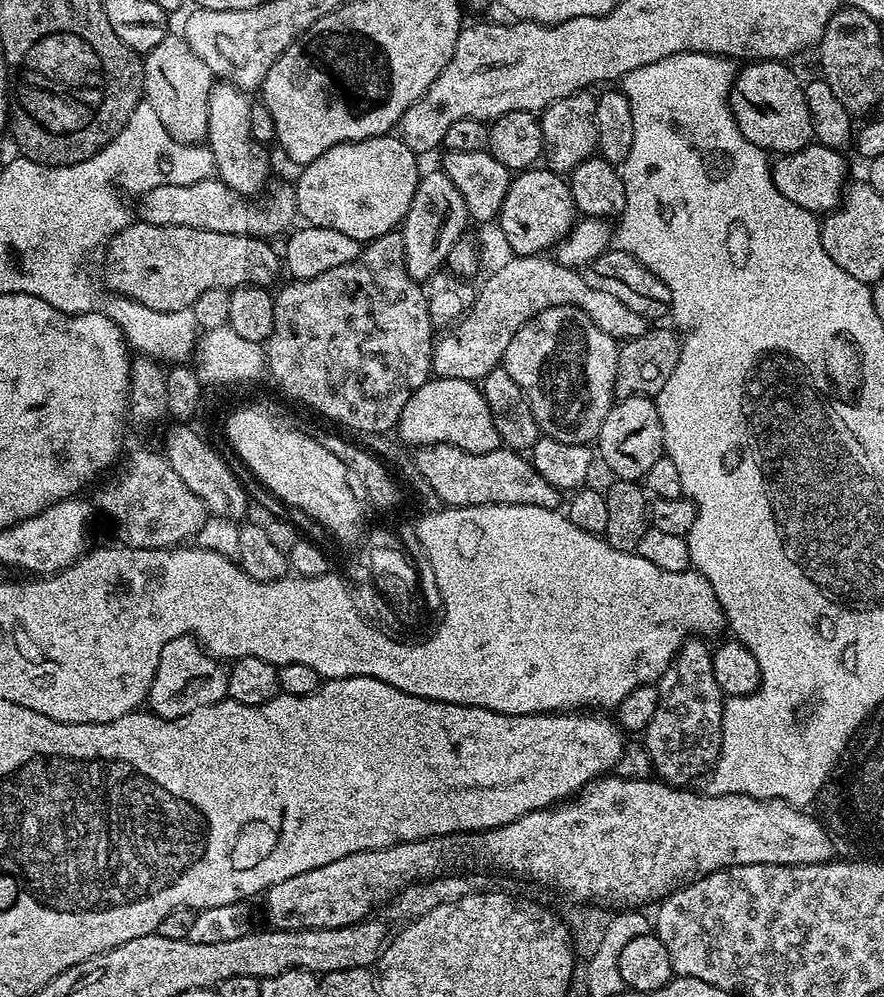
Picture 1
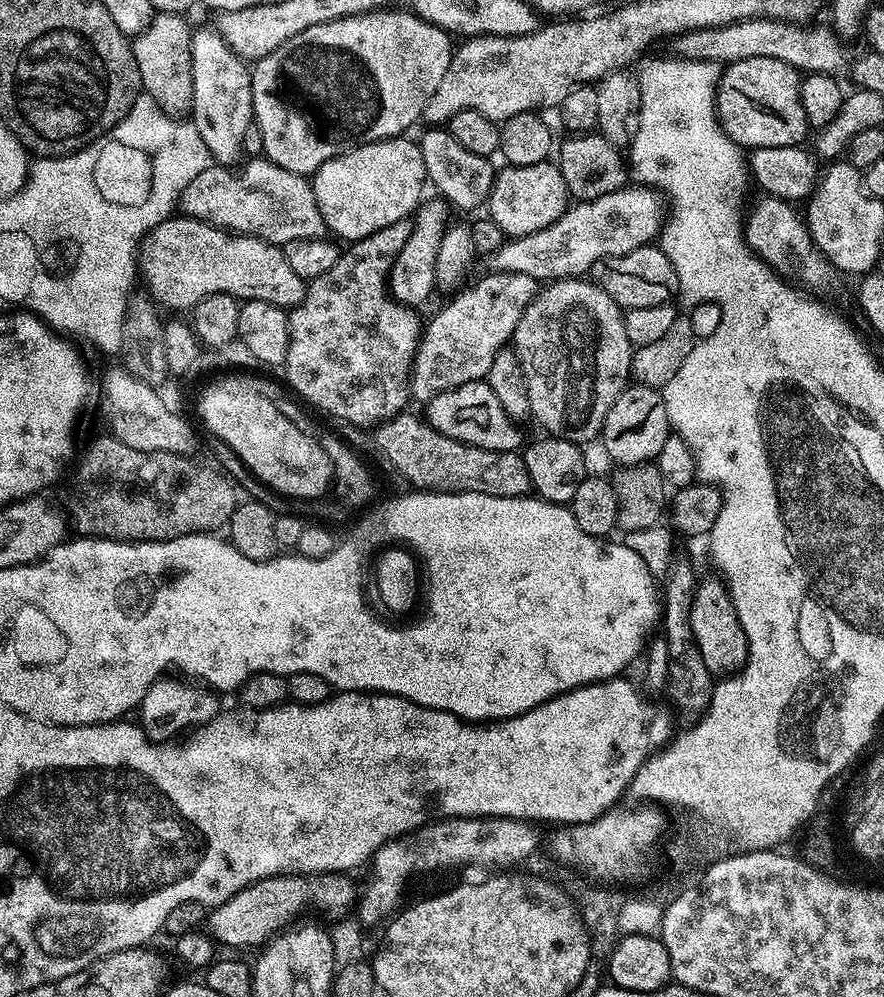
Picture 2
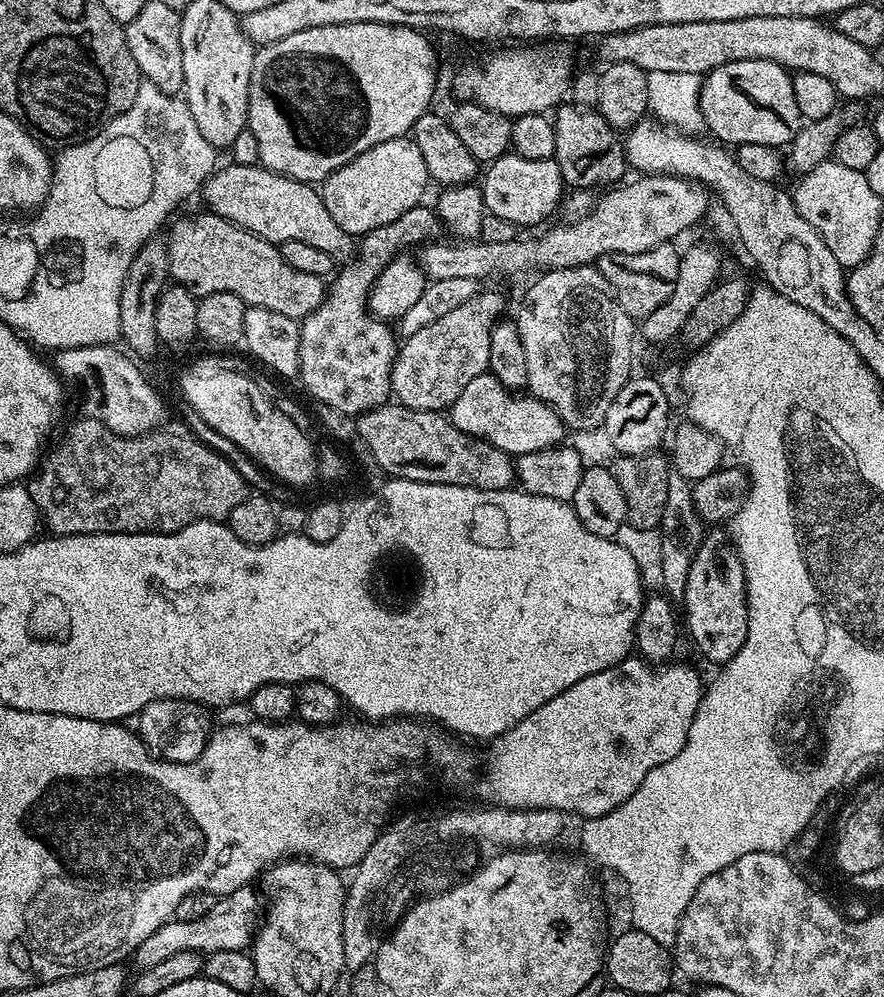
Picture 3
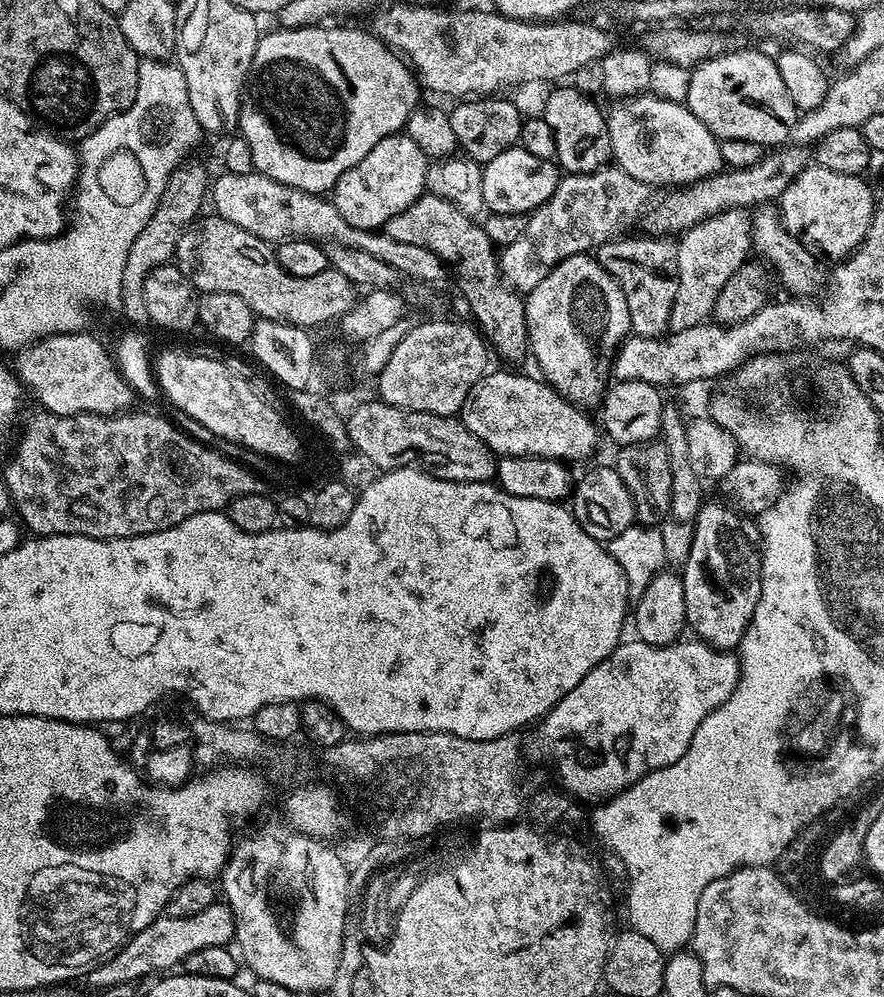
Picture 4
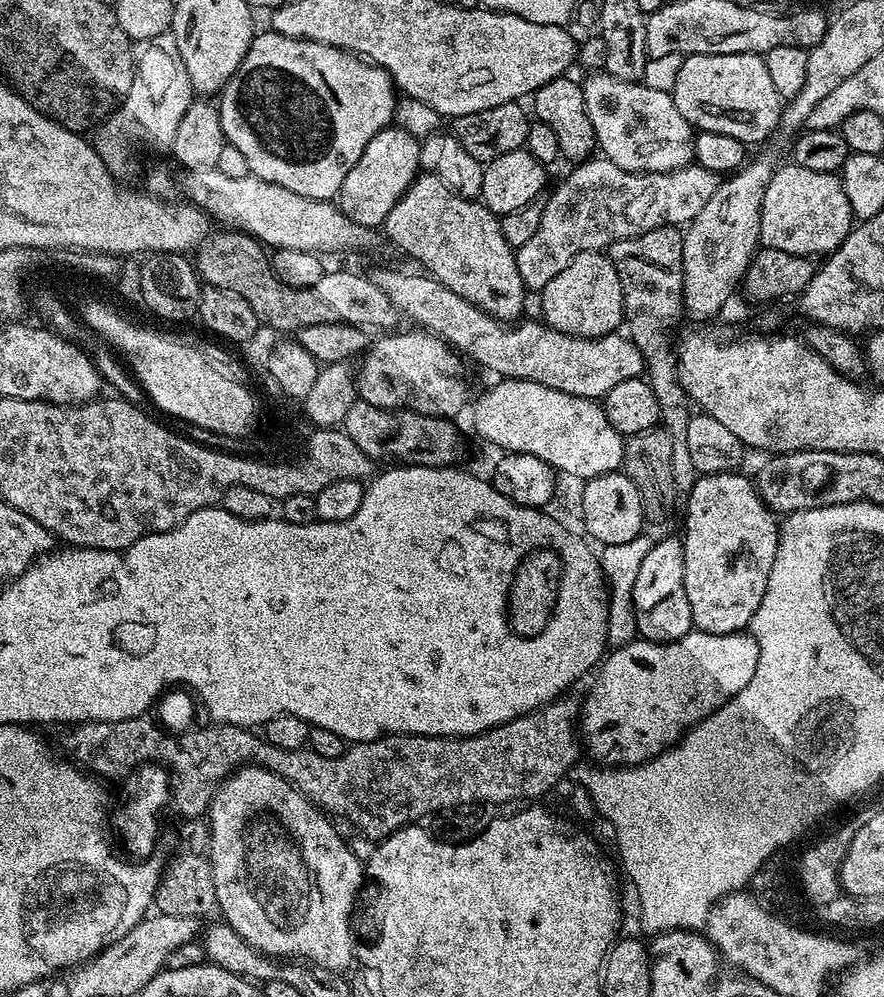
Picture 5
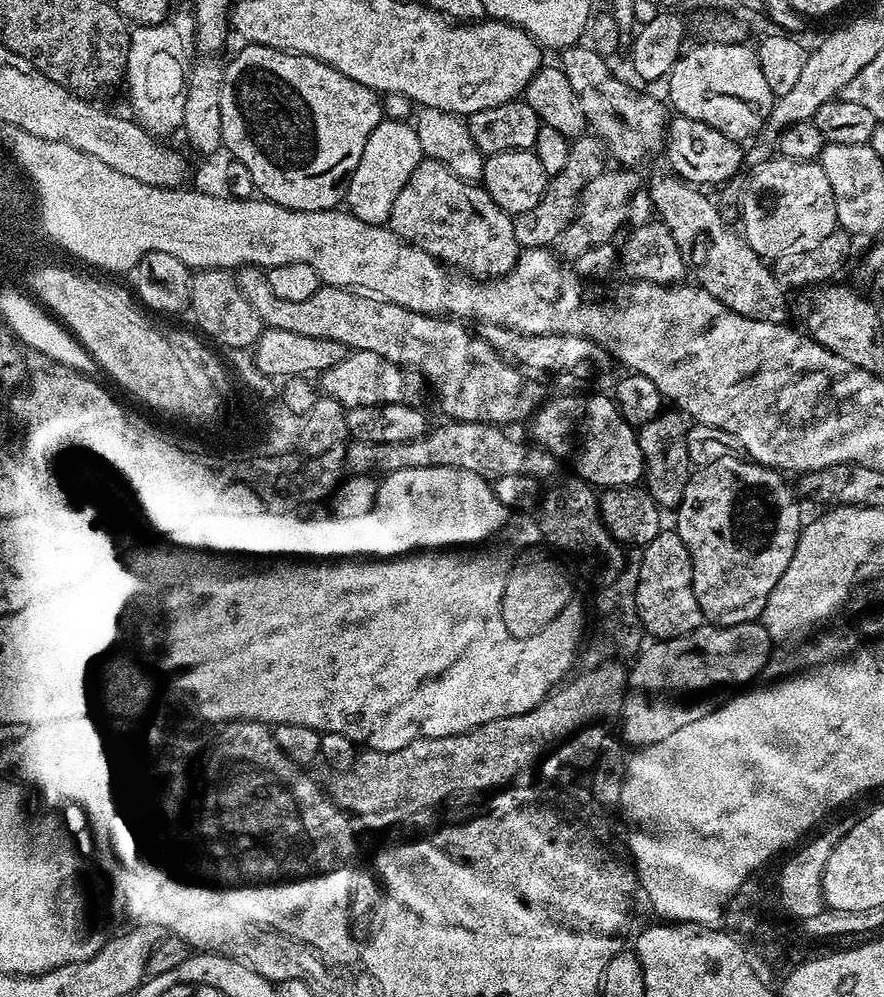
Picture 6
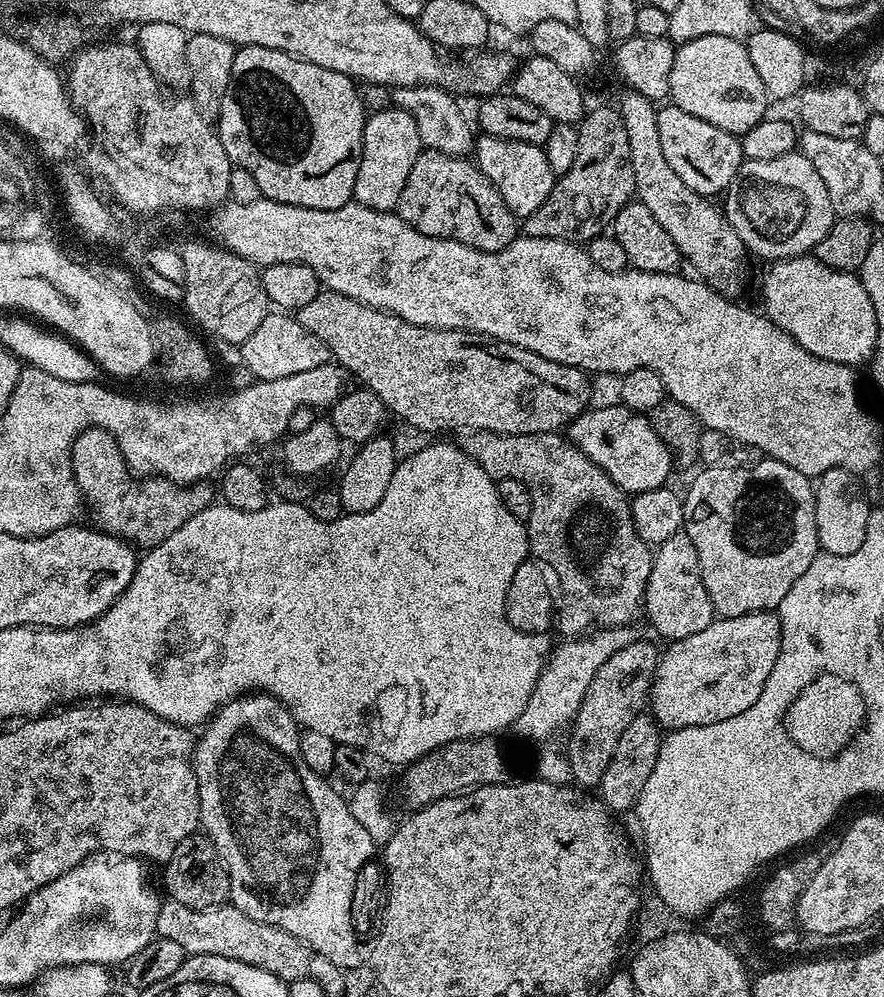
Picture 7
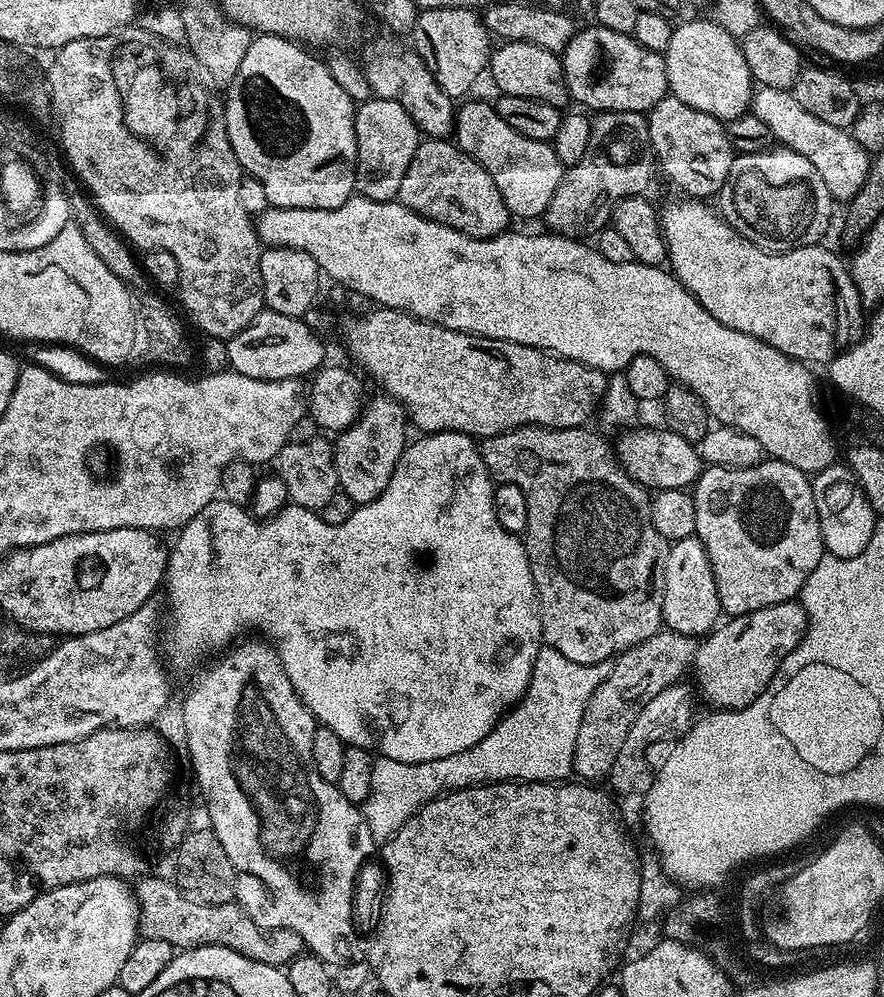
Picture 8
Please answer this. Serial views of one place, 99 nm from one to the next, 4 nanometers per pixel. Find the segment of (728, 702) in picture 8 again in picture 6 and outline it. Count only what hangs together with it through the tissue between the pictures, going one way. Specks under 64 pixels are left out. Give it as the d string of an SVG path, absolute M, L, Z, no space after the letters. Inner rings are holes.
M760 622L732 628L701 626L685 636L650 644L631 661L622 709L623 743L633 744L636 750L662 742L682 726L710 714L733 690L751 685L772 655L772 639Z

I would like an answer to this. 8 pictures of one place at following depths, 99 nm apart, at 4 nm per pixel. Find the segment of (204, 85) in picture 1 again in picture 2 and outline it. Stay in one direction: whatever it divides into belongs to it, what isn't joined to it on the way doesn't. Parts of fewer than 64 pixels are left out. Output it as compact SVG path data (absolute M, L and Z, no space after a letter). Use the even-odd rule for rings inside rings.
M165 12L155 13L152 25L141 36L132 40L134 62L138 62L141 89L158 102L166 114L180 118L191 113L194 98L194 74L192 73L193 26L187 24L183 15Z

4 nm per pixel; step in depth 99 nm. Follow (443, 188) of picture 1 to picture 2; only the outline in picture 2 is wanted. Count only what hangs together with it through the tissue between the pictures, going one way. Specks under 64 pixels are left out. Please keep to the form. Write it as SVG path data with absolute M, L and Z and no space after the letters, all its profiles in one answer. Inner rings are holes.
M443 198L435 199L425 199L411 217L410 238L406 238L406 246L402 246L402 254L398 254L388 275L388 290L397 305L424 304L436 292L434 262L438 262L438 246L442 246L442 238L450 227L450 205Z

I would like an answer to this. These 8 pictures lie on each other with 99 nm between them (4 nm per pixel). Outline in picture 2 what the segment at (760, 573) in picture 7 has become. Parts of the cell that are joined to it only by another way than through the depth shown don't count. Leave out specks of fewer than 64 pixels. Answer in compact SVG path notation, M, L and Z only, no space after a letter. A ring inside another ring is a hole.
M701 579L697 583L690 610L690 626L694 626L694 638L698 642L698 650L702 650L706 670L710 670L713 677L727 678L739 673L748 661L748 639L746 630L742 630L742 622L738 622L738 614L728 593L728 585L723 579L715 579Z

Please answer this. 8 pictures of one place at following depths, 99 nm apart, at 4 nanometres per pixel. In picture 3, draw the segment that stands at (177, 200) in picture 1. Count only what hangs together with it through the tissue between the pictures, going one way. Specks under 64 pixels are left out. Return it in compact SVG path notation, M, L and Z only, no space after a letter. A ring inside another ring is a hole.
M233 162L217 167L212 175L204 181L202 193L208 203L207 211L213 216L222 216L225 220L236 224L239 228L245 228L255 236L269 240L272 244L280 245L282 242L307 242L310 246L318 246L325 254L330 254L333 262L347 262L352 259L358 244L350 233L342 230L334 218L330 218L330 210L326 210L326 202L319 191L316 192L307 180L295 180L284 176L281 172L271 172L261 163L252 165L240 165Z

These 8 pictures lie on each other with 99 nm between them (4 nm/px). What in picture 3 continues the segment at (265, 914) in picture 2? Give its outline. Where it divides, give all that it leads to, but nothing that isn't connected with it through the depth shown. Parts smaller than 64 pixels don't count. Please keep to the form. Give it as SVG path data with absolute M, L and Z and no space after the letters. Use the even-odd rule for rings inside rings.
M245 886L234 890L229 896L219 897L216 905L206 910L202 918L194 918L194 922L169 920L158 930L154 930L154 934L150 934L150 938L146 938L142 946L136 948L134 961L136 960L137 965L135 967L140 970L153 968L158 966L158 962L163 962L166 958L173 957L174 954L182 954L182 950L194 950L201 954L218 950L245 951L251 945L258 927L254 889L255 887Z

